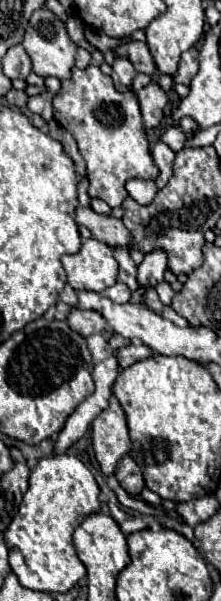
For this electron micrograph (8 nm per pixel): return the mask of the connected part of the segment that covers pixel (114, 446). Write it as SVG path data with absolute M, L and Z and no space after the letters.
M110 397L110 407L94 419L92 445L96 459L106 475L112 475L118 461L130 451L132 441L128 435L126 413L116 397Z

